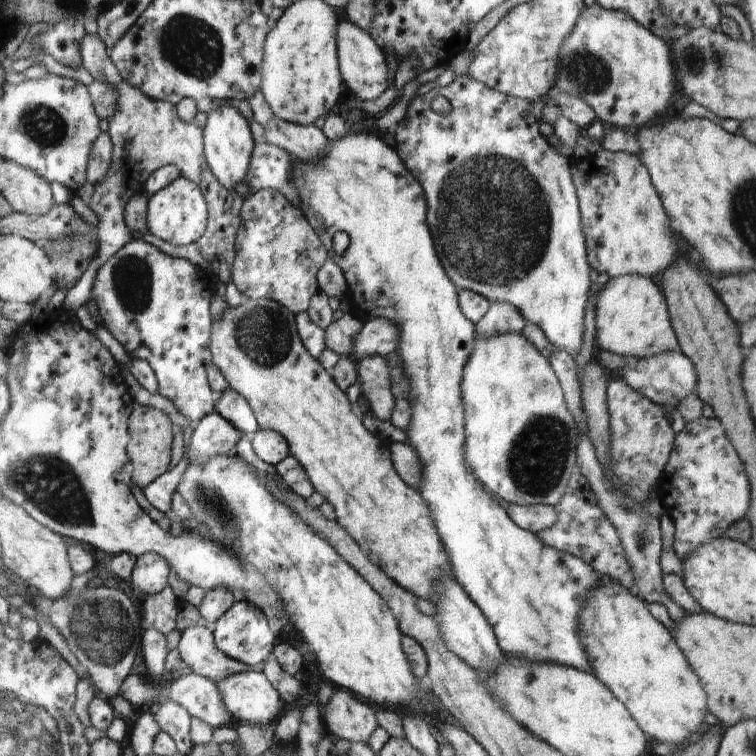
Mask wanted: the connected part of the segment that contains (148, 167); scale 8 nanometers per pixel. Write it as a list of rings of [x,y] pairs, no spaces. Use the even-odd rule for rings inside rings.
[[[86,34],[82,39],[81,59],[84,68],[90,72],[92,78],[114,87],[118,102],[115,104],[113,116],[108,119],[107,133],[111,136],[113,144],[111,163],[104,178],[93,186],[92,198],[88,204],[98,216],[95,234],[99,247],[96,257],[92,260],[96,268],[90,268],[88,284],[78,284],[78,290],[90,290],[97,268],[135,237],[133,230],[126,226],[123,214],[131,196],[143,192],[143,184],[150,174],[161,166],[174,164],[181,170],[180,174],[188,180],[198,185],[201,179],[203,130],[193,123],[183,123],[177,115],[176,107],[170,102],[151,99],[139,88],[128,84],[110,60],[107,49],[98,34]]]

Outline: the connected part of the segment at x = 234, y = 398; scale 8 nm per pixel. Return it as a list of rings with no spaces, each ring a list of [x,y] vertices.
[[[230,387],[217,396],[215,411],[250,438],[259,429],[259,424],[246,399]]]

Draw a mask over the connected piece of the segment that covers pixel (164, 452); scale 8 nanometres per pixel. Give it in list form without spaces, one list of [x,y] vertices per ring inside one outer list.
[[[135,403],[132,407],[127,428],[130,435],[127,453],[130,462],[133,464],[131,480],[138,485],[138,488],[143,489],[147,484],[150,484],[150,482],[156,480],[168,470],[172,438],[176,427],[168,415],[150,405]]]

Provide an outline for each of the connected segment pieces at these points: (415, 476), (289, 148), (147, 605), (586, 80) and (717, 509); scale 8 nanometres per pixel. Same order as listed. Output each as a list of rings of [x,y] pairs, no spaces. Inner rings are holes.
[[[389,442],[389,455],[398,476],[410,488],[419,490],[421,462],[414,447],[407,443]]]
[[[274,116],[263,128],[266,143],[283,148],[292,158],[305,163],[323,160],[329,140],[315,125],[302,126]]]
[[[166,585],[159,593],[146,595],[142,603],[144,615],[141,618],[141,627],[156,629],[163,635],[176,628],[176,616],[180,608],[176,604],[178,597],[173,588]]]
[[[598,3],[585,5],[577,23],[561,42],[554,81],[554,91],[580,97],[595,112],[595,118],[618,128],[640,128],[657,120],[678,83],[670,58],[669,44],[654,36],[630,15],[607,9]]]
[[[702,415],[676,434],[656,488],[664,513],[675,522],[672,547],[681,561],[698,545],[724,536],[730,525],[745,518],[750,504],[750,483],[741,458],[716,417]]]

